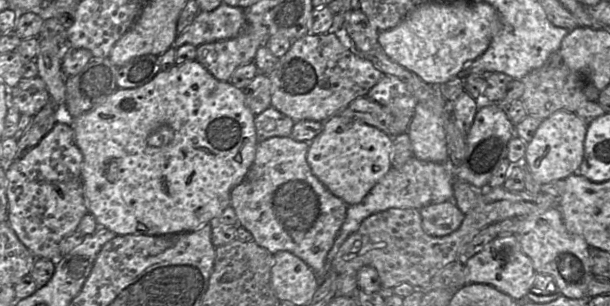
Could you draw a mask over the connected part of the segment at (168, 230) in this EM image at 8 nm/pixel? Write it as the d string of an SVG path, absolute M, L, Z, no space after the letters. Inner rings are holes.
M195 59L175 64L168 70L160 70L150 81L140 87L116 88L100 105L72 119L71 125L77 146L83 156L82 182L88 212L95 217L98 226L116 235L177 234L195 231L208 223L216 223L222 211L230 205L231 190L243 181L253 164L258 144L255 115L246 105L244 91L229 81L217 80Z

